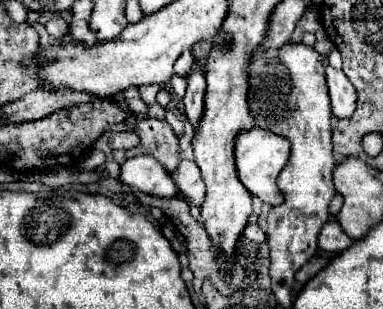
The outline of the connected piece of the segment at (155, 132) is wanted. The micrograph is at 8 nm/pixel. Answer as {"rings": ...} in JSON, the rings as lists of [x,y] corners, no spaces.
{"rings":[[[144,117],[136,123],[134,131],[140,137],[140,145],[126,151],[126,157],[134,155],[152,155],[156,157],[168,173],[172,173],[180,163],[180,149],[178,139],[170,125],[160,119]]]}

